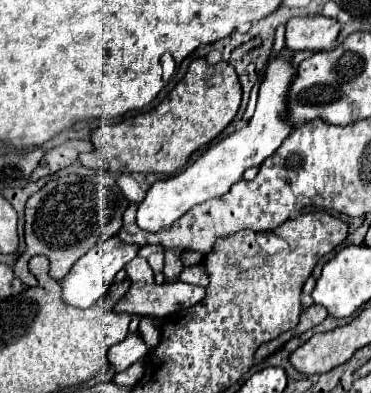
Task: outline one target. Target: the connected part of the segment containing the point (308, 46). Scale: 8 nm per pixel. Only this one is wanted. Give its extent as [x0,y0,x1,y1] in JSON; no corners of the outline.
[285,17,341,53]

